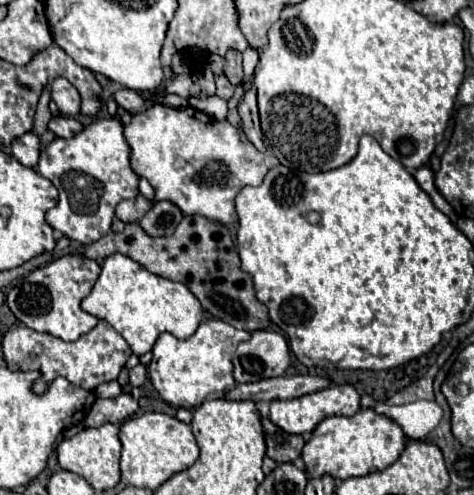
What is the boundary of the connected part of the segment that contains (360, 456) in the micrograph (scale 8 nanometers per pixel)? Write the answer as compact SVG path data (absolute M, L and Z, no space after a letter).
M359 409L353 417L323 419L315 427L313 437L305 443L301 457L311 477L331 475L335 479L349 479L387 469L399 459L401 451L405 449L405 443L407 435L391 417L379 415L373 409Z

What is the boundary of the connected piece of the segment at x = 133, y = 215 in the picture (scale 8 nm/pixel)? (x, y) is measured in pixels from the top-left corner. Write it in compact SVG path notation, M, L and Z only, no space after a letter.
M137 195L135 199L127 199L127 201L119 203L119 207L117 207L117 217L119 217L123 223L135 223L135 221L139 221L151 207L153 207L153 201L145 199L143 195Z

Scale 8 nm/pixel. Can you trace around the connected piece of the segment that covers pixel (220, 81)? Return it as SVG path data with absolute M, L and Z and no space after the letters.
M217 75L215 77L215 85L217 85L217 91L215 91L217 97L221 97L225 101L233 97L233 85L229 83L229 79L225 75Z

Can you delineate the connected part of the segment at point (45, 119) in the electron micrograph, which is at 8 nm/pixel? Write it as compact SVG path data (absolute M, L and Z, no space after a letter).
M44 89L39 98L39 102L36 108L34 116L33 132L41 136L45 131L48 130L48 123L52 118L49 110L49 102L51 100L50 92Z

